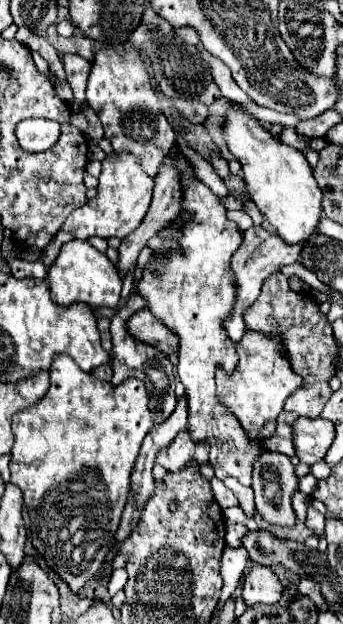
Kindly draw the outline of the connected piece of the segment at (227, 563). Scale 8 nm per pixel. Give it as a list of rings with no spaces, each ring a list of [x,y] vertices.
[[[224,548],[224,554],[222,554],[222,578],[224,578],[224,588],[222,588],[222,594],[220,594],[217,608],[222,608],[226,603],[226,600],[234,594],[236,586],[240,584],[240,578],[244,574],[244,568],[248,564],[248,552],[242,548],[242,550],[228,550]]]

